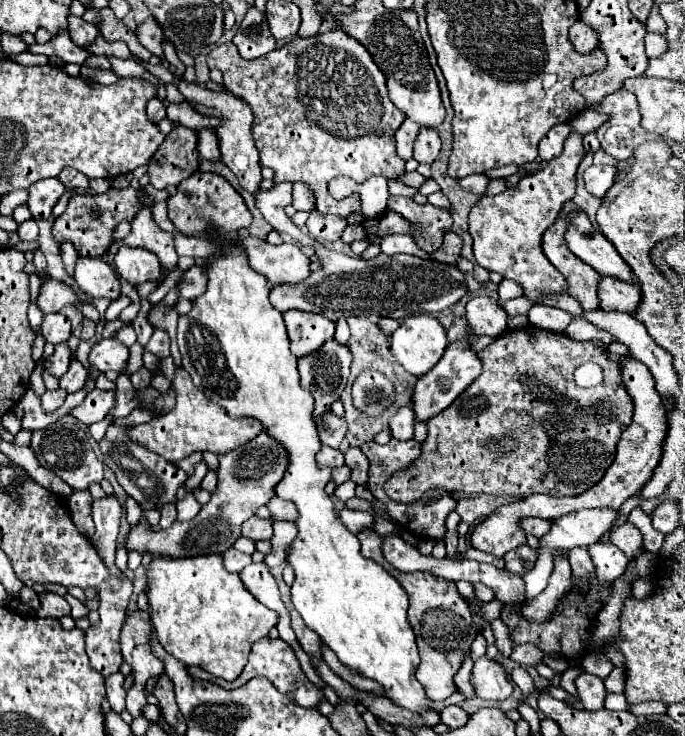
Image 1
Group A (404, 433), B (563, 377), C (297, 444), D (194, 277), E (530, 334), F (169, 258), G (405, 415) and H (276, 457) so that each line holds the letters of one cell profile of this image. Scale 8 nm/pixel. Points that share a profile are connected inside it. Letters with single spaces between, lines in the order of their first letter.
A G
B E
C
D
F
H

